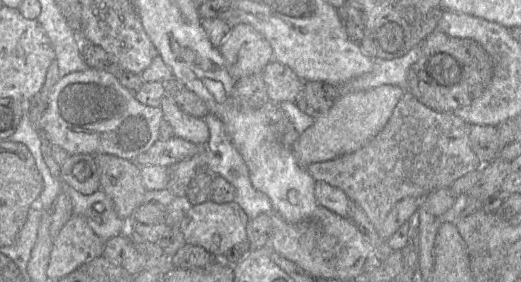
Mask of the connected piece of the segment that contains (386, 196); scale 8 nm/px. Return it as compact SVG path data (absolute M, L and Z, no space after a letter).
M405 91L385 127L364 147L332 160L310 164L306 170L315 182L322 181L341 189L351 202L365 212L378 232L388 213L401 199L423 199L437 189L449 188L458 178L483 167L484 163L470 145L470 128L471 125L454 113L432 110L419 102L409 91Z

